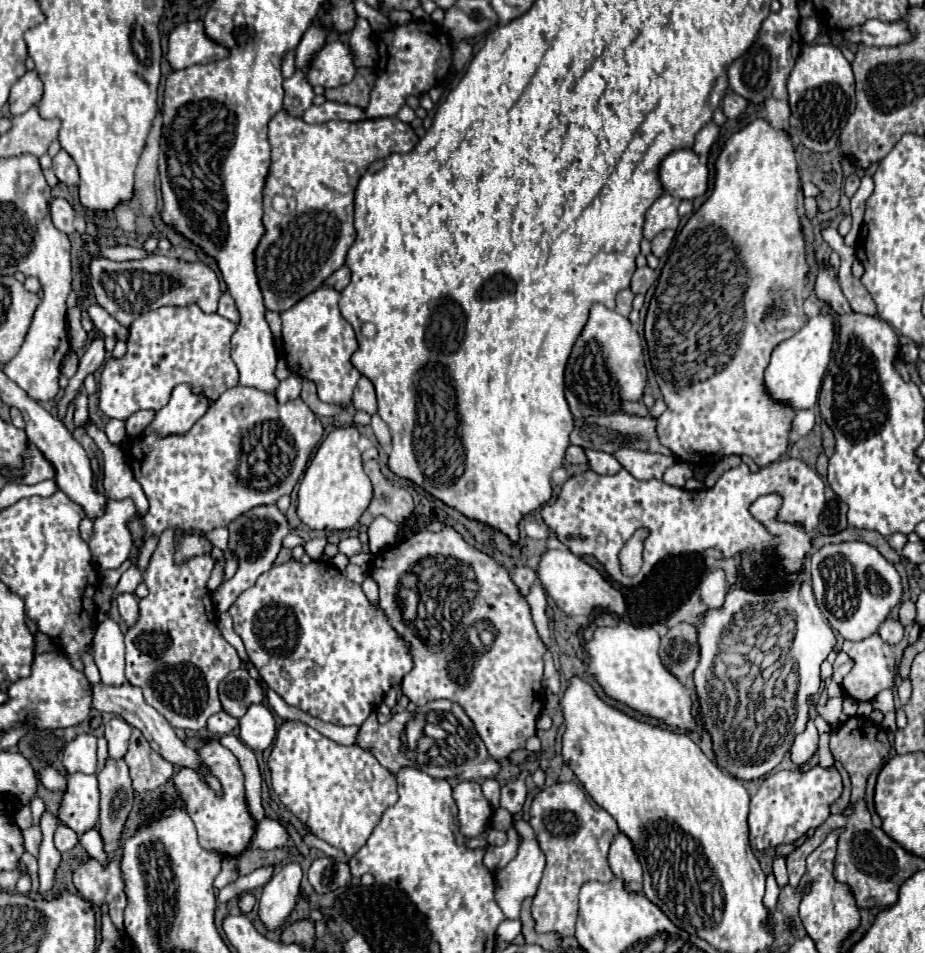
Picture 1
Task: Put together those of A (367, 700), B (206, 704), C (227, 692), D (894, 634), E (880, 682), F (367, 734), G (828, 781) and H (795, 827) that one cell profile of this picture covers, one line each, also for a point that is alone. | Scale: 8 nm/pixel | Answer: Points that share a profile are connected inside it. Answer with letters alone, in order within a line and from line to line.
A
B
C
D
E
F
G H

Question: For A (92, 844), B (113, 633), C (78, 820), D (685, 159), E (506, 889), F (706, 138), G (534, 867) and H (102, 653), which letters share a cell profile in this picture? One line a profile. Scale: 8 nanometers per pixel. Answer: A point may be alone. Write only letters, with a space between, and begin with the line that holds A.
A
B H
C
D
E G
F

